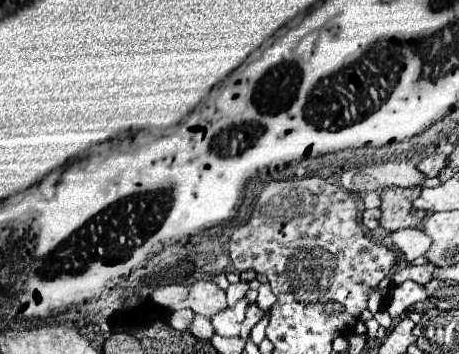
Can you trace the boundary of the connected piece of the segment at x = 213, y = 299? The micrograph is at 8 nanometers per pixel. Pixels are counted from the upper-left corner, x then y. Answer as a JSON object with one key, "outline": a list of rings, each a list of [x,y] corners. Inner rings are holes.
{"outline":[[[199,280],[189,288],[189,296],[179,304],[181,308],[191,308],[197,314],[213,316],[227,308],[225,292],[211,280]]]}

